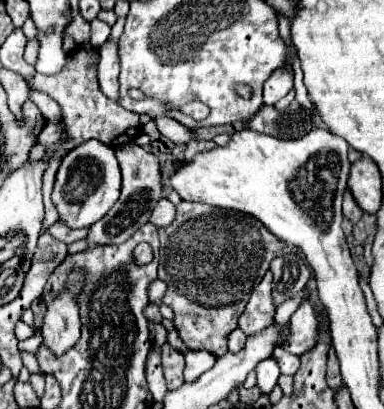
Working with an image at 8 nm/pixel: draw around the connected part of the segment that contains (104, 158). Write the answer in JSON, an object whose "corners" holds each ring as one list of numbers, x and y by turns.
{"corners":[[95,139,71,149,57,171,53,189,53,201,59,211,59,219,69,227,91,227,99,221,119,199,121,171,115,159,115,151]]}

